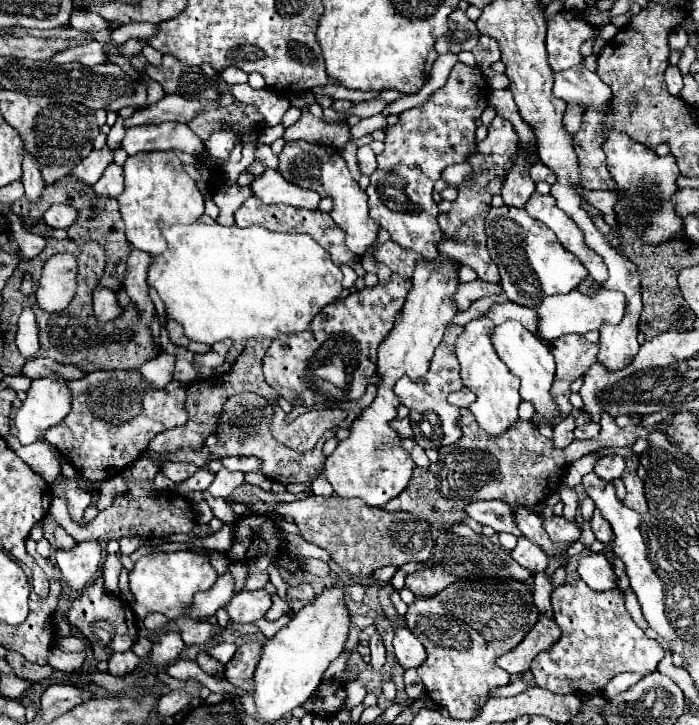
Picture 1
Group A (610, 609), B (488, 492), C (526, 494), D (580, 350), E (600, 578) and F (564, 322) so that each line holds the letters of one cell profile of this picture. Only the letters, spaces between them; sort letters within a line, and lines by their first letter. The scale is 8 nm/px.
A
B C
D
E
F

